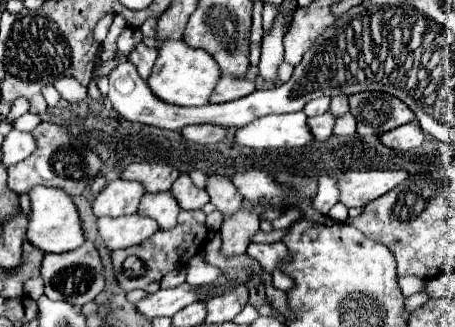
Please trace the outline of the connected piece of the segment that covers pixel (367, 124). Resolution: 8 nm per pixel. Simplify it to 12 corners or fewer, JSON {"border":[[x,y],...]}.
{"border":[[388,93],[350,95],[358,133],[384,135],[414,121]]}

